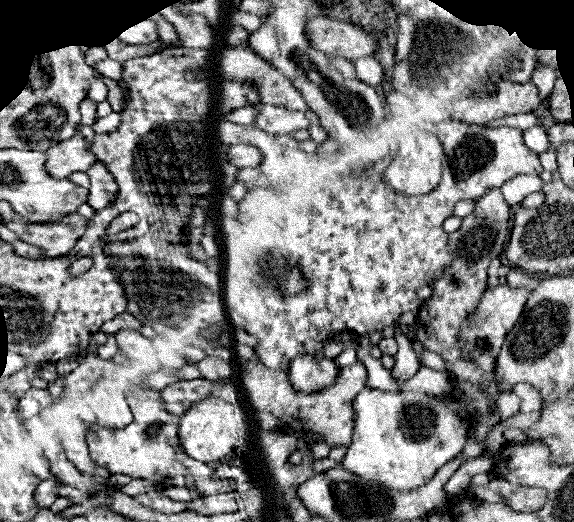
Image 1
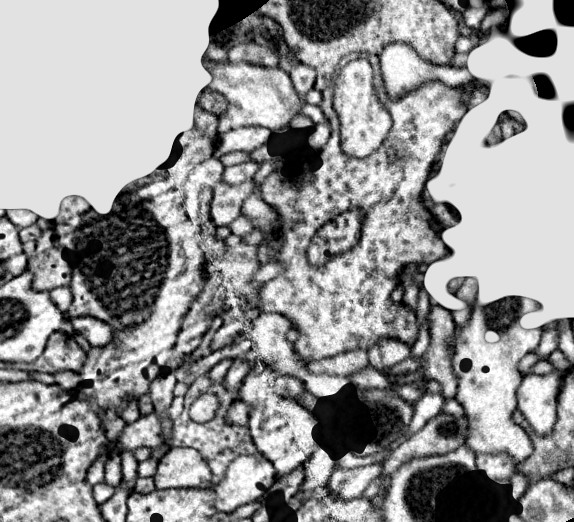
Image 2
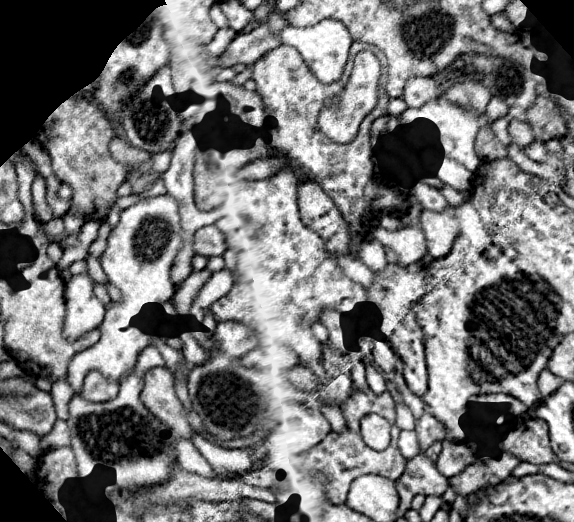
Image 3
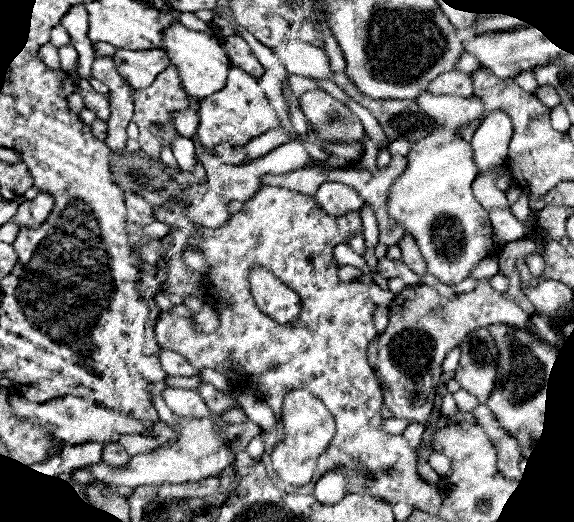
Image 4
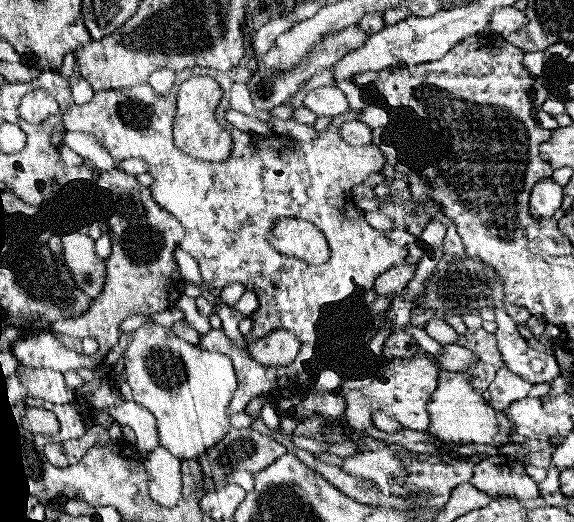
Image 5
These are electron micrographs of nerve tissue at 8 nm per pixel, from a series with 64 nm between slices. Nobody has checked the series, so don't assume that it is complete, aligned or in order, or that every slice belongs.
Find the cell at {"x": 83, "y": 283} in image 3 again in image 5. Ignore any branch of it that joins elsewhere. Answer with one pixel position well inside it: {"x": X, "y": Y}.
{"x": 164, "y": 470}

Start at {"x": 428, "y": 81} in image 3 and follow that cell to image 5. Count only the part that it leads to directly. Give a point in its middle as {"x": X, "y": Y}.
{"x": 240, "y": 74}

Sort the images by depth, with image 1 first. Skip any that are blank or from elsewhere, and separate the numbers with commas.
1, 5, 4, 2, 3

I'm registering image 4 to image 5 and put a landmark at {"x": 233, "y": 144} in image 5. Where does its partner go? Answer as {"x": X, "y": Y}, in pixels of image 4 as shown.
{"x": 286, "y": 403}

